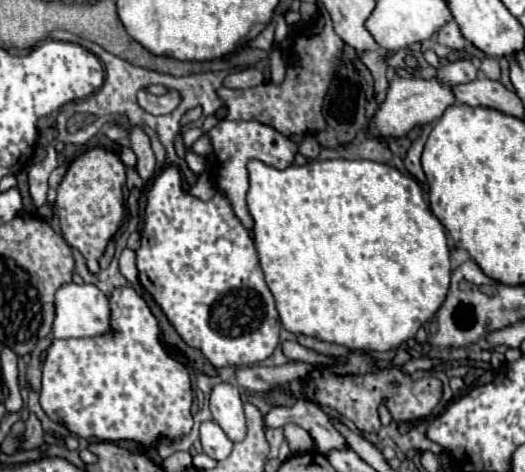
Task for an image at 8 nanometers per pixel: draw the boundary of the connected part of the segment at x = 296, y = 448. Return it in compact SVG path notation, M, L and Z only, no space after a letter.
M288 424L288 426L284 426L284 436L290 444L292 454L302 454L302 452L312 450L312 436L304 428L300 428L296 424Z

